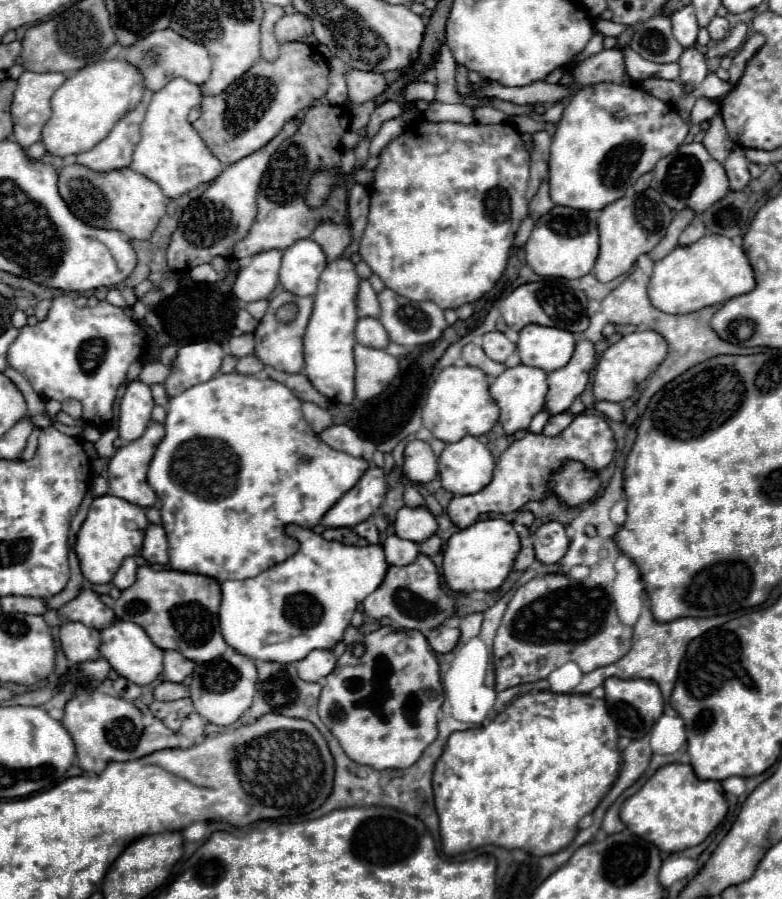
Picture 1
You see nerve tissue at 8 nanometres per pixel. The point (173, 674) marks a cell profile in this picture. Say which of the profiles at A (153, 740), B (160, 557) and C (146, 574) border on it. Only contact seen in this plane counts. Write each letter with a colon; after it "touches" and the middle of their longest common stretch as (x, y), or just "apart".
A: apart
B: apart
C: touches (182, 654)

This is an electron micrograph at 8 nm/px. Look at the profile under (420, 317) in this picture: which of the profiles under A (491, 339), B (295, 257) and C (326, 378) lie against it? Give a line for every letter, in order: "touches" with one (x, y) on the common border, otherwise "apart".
A: apart
B: apart
C: apart

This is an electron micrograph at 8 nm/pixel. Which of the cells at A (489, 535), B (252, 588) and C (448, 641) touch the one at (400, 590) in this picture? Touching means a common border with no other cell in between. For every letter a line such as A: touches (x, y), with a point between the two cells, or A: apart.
A: touches (442, 579)
B: touches (378, 586)
C: touches (440, 625)

